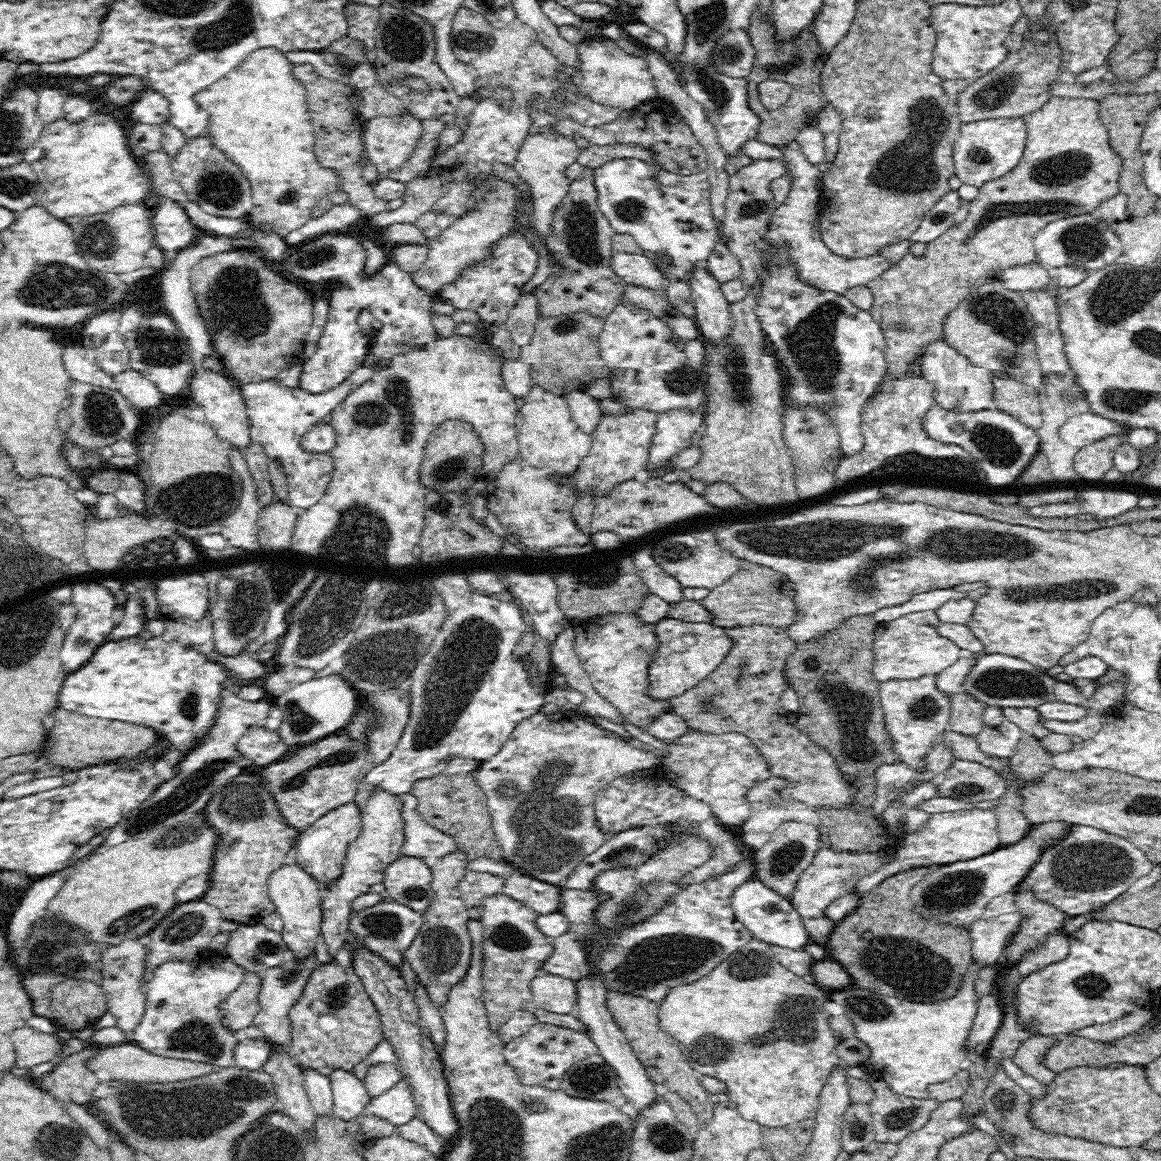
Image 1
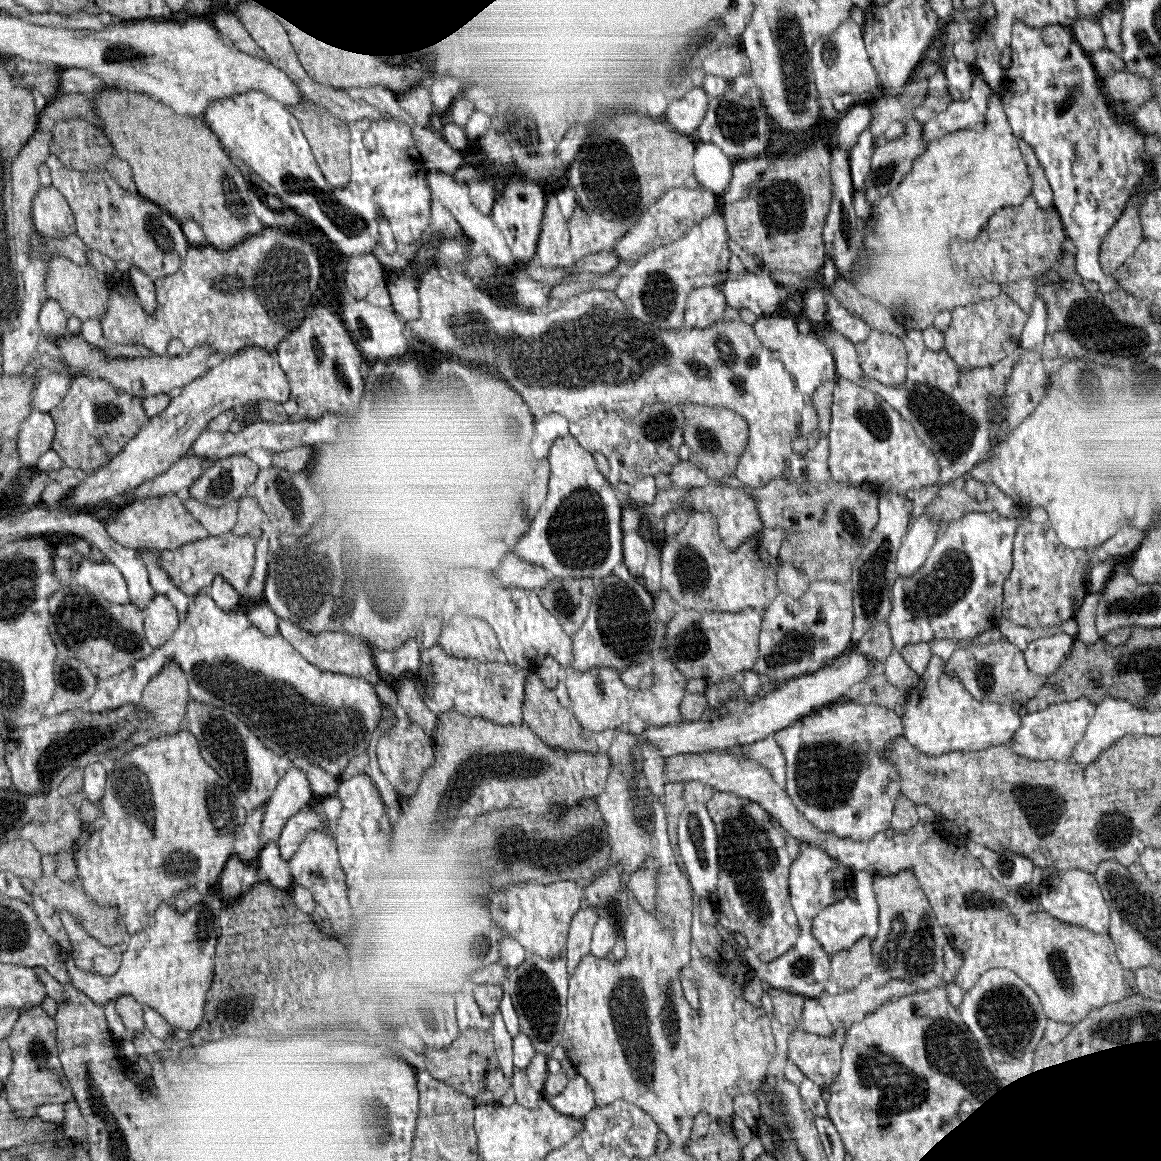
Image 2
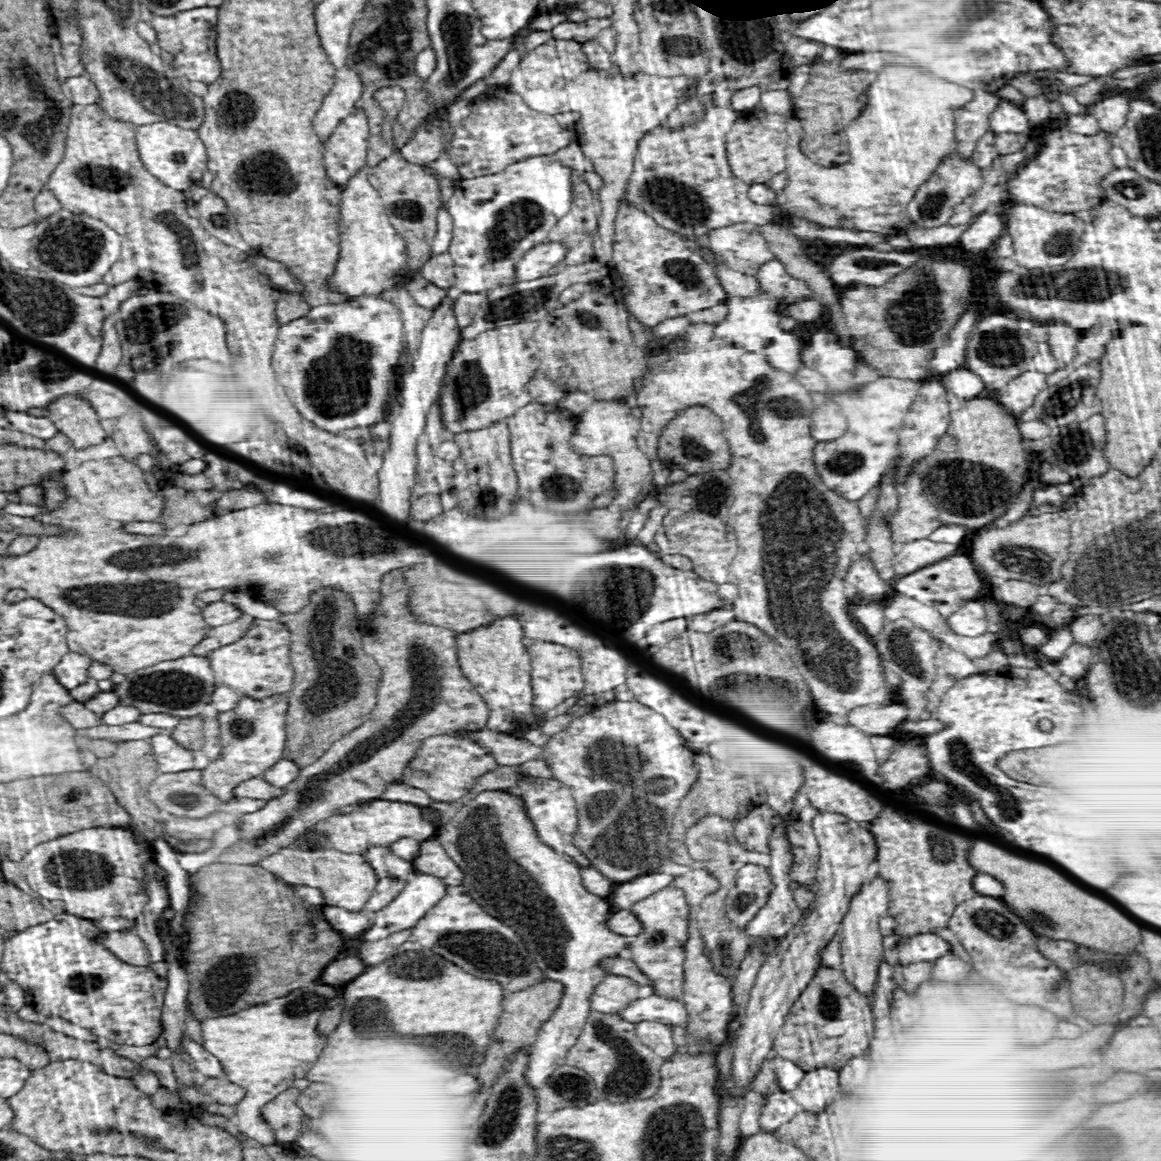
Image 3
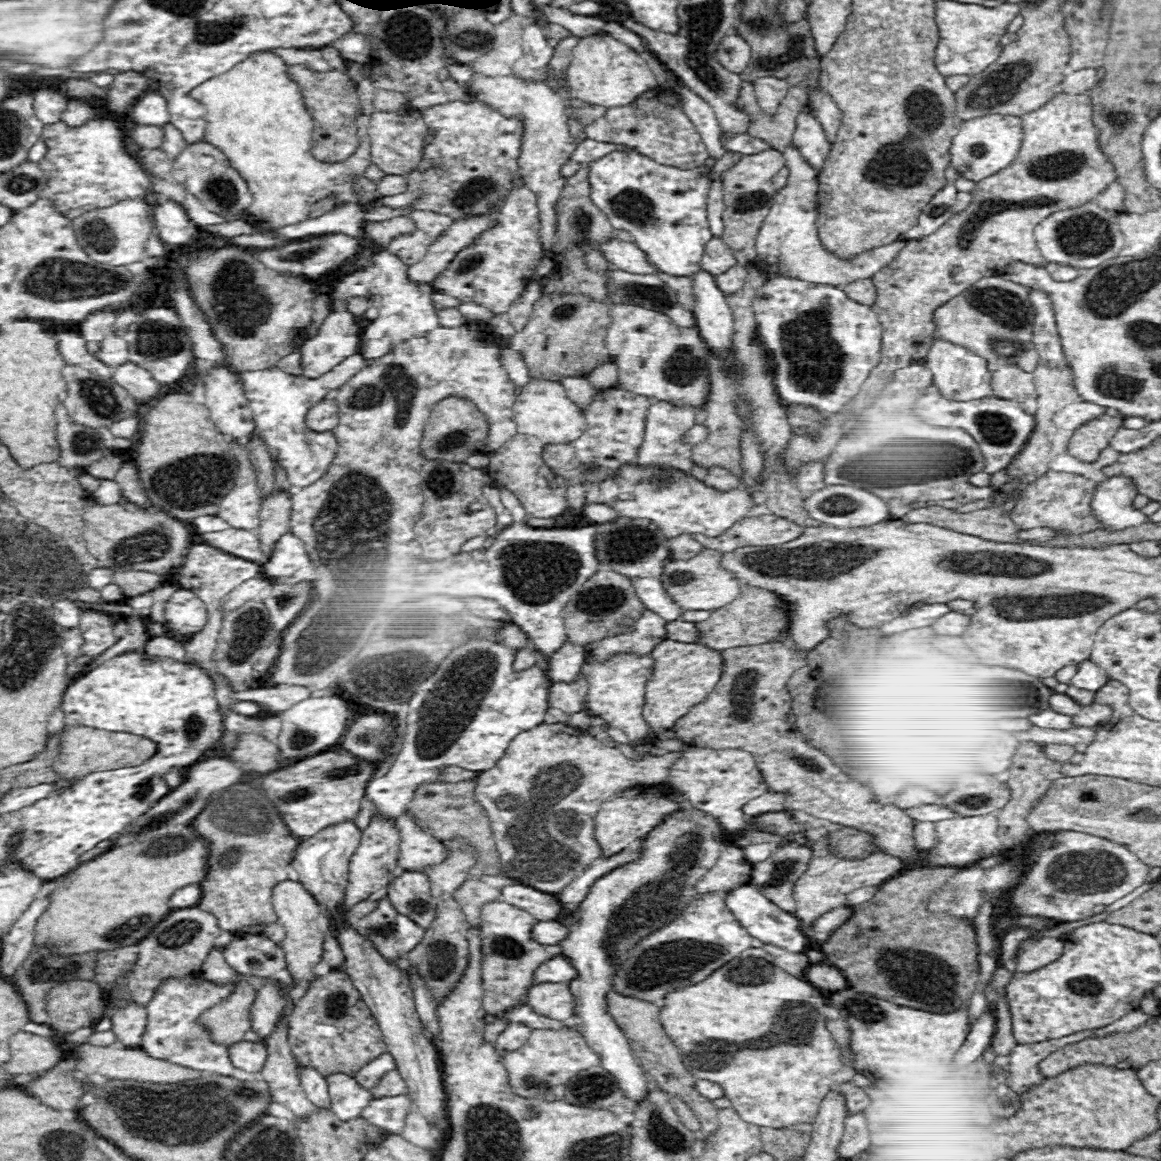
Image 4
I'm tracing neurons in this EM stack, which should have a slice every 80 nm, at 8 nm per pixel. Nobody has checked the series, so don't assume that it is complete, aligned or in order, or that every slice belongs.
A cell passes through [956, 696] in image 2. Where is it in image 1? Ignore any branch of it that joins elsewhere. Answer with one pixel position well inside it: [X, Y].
[794, 223]

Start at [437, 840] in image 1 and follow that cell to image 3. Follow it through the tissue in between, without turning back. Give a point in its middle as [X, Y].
[754, 829]

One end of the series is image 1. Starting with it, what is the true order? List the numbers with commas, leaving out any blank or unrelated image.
1, 4, 3, 2

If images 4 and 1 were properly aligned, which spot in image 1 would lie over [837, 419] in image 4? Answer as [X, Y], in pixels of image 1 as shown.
[839, 436]

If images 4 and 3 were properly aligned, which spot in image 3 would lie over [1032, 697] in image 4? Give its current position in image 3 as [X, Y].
[130, 693]

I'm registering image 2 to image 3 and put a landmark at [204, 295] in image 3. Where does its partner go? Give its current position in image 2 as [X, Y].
[936, 893]

